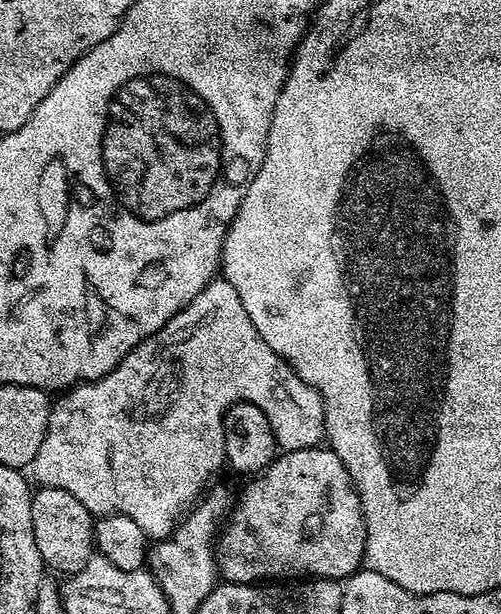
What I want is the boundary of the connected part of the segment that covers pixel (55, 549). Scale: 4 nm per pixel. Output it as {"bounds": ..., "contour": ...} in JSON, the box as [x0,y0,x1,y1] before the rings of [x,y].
{"bounds":[30,487,96,575],"contour":[[[38,487],[33,490],[30,502],[32,503],[32,535],[36,535],[36,547],[40,550],[40,559],[43,566],[47,570],[55,569],[61,575],[69,575],[80,571],[80,567],[84,567],[84,563],[88,563],[90,558],[95,556],[96,550],[94,548],[94,523],[96,520],[95,514],[88,511],[88,507],[84,507],[84,503],[80,503],[80,499],[76,499],[76,495],[68,495],[68,491],[60,491],[56,487]]]}

